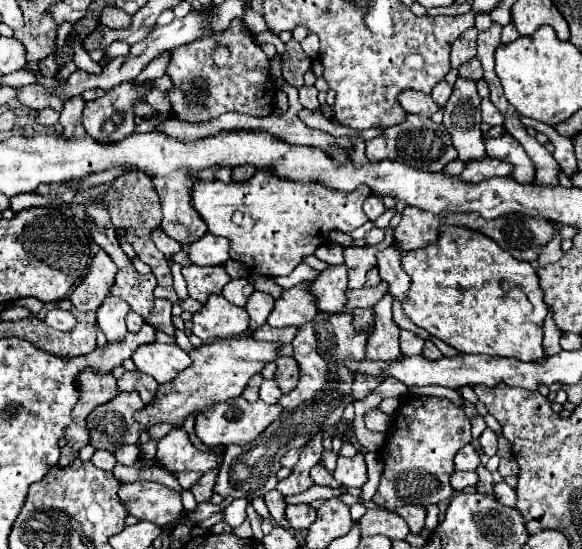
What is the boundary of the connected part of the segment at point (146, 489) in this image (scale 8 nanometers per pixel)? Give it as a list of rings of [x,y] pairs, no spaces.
[[[153,481],[123,485],[119,491],[119,499],[131,515],[155,525],[173,523],[183,513],[181,495]]]

